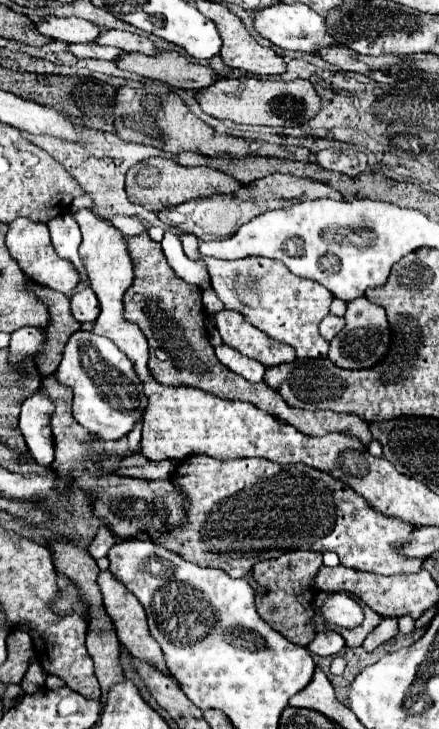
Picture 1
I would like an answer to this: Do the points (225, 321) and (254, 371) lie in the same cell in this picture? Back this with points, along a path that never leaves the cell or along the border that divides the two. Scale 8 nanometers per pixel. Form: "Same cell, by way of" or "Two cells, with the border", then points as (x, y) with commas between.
Two cells, with the border (224, 343), (266, 367)

